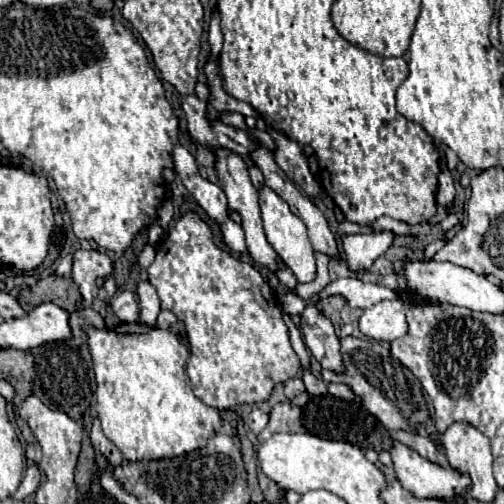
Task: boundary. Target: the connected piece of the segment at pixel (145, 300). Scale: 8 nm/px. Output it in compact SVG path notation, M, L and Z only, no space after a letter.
M148 281L138 283L138 303L140 303L140 323L154 327L162 307L156 289Z

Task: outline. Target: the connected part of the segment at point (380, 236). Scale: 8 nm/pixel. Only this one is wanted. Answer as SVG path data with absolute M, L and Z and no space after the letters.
M392 231L370 233L370 235L346 235L344 237L344 251L350 269L366 271L376 257L380 257L394 241Z

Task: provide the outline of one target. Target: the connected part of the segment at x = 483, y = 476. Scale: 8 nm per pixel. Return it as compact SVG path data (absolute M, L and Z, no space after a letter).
M456 423L456 425L448 427L446 433L442 435L442 445L444 445L450 467L462 475L470 475L472 485L468 487L468 495L474 497L476 501L484 501L484 503L494 501L498 495L498 485L492 475L492 453L490 453L488 437L484 437L478 429L472 429L466 423Z

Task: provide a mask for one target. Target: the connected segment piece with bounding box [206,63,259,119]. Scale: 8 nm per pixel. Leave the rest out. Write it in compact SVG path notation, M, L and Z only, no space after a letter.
M208 63L206 65L206 75L208 75L208 81L210 81L210 91L212 91L212 101L208 103L208 117L212 119L218 119L218 115L222 111L238 111L246 117L255 117L259 115L252 109L248 103L244 101L236 101L234 97L228 97L224 91L222 91L222 85L220 85L220 75L218 75L218 63Z

